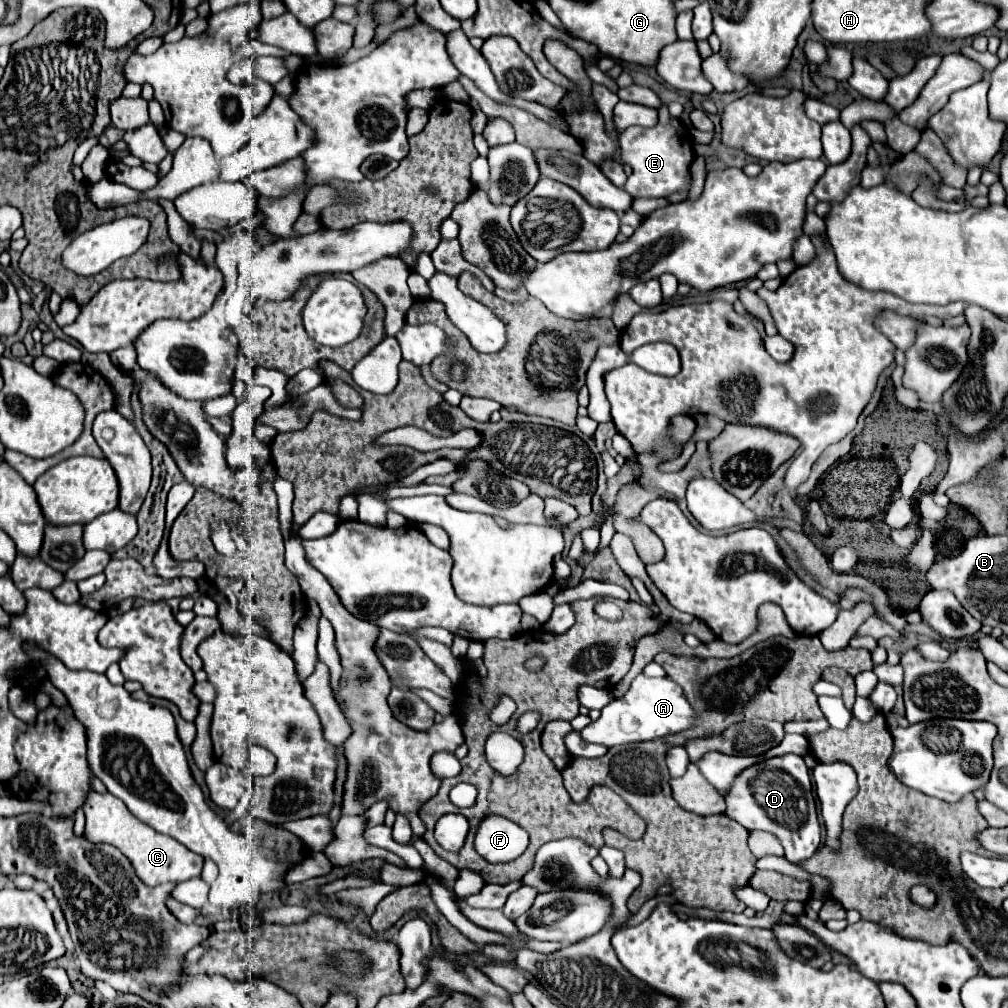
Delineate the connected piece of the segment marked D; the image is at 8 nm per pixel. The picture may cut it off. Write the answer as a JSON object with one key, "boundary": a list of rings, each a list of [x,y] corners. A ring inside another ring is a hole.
{"boundary":[[[797,754],[777,756],[747,768],[729,788],[725,802],[725,814],[731,820],[737,820],[747,830],[767,830],[775,834],[785,848],[785,858],[793,864],[811,858],[819,848],[821,828],[811,792],[811,776],[803,758]]]}

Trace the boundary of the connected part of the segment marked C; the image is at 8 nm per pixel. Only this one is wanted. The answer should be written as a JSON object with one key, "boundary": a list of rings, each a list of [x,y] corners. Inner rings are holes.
{"boundary":[[[91,792],[87,798],[87,804],[83,808],[87,826],[85,826],[85,838],[91,840],[93,844],[111,844],[127,856],[135,868],[135,874],[143,880],[147,886],[157,886],[163,882],[179,884],[185,880],[191,880],[201,874],[205,858],[187,850],[183,844],[173,840],[171,836],[159,834],[141,820],[137,820],[129,808],[115,796],[111,794],[97,794]]]}

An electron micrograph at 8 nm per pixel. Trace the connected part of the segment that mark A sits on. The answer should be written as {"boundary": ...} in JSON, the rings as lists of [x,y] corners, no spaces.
{"boundary":[[[639,674],[627,694],[623,698],[611,700],[603,710],[601,718],[597,722],[587,724],[581,730],[581,736],[585,742],[595,742],[603,746],[619,746],[629,742],[643,742],[643,740],[655,740],[669,734],[677,734],[683,730],[689,730],[695,726],[697,714],[687,702],[683,688],[675,684],[671,678],[647,678],[645,674]]]}

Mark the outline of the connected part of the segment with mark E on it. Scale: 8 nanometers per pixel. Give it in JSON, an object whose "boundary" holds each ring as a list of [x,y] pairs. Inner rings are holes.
{"boundary":[[[667,106],[659,108],[659,122],[653,128],[631,126],[627,132],[621,134],[619,144],[623,150],[623,164],[633,168],[633,174],[627,178],[625,190],[633,198],[667,198],[673,192],[679,192],[687,186],[689,180],[689,166],[695,158],[693,144],[689,142],[691,135],[688,128],[681,124],[681,120],[673,118]]]}

